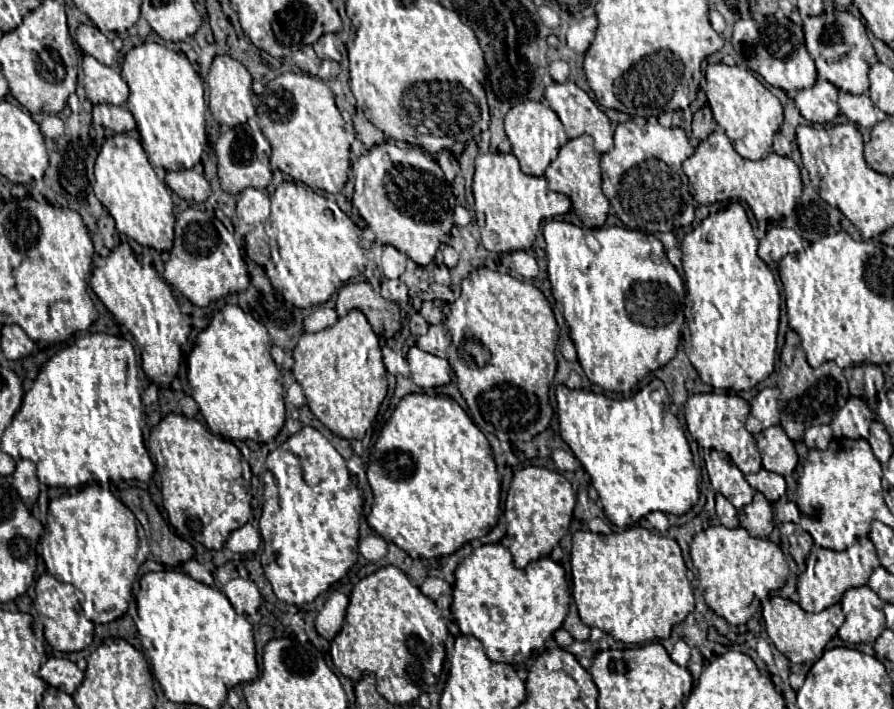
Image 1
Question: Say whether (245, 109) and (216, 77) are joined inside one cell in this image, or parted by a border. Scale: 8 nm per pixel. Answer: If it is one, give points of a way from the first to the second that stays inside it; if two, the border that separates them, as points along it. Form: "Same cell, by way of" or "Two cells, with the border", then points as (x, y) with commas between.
Same cell, by way of (247, 107), (242, 95)

